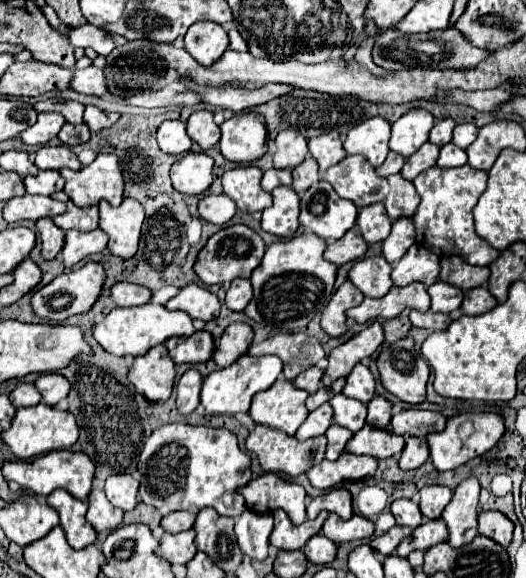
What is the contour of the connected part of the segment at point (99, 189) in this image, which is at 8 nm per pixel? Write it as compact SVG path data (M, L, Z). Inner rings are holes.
M100 153L90 165L82 167L80 171L62 169L60 173L66 179L64 193L78 207L98 205L102 199L106 199L112 207L118 207L122 203L124 179L116 155Z

